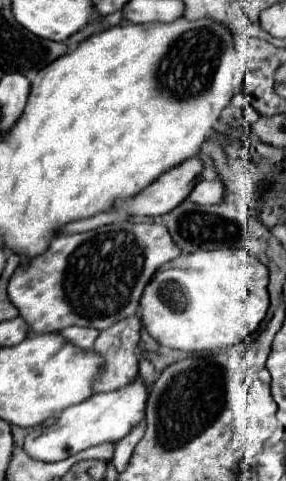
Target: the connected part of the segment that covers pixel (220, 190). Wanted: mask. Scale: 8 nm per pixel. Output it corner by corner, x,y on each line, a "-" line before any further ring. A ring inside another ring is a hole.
198,181
196,189
190,193
190,201
200,205
218,205
226,197
226,187
222,181

